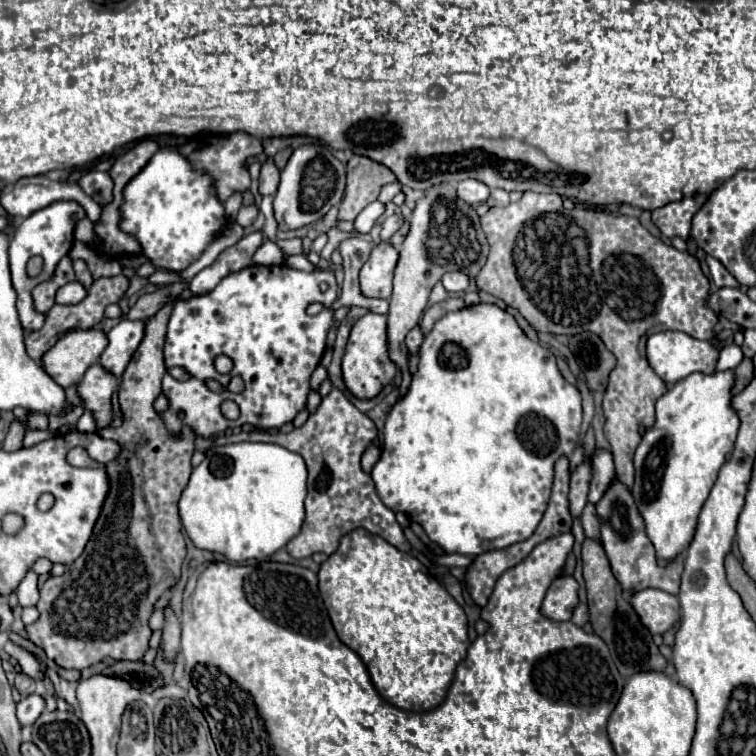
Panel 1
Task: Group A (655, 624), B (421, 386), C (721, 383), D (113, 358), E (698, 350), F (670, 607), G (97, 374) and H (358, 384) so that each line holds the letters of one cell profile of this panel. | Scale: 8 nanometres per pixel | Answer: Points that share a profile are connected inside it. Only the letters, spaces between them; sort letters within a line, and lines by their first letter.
A F
B
C
D
E
G
H

